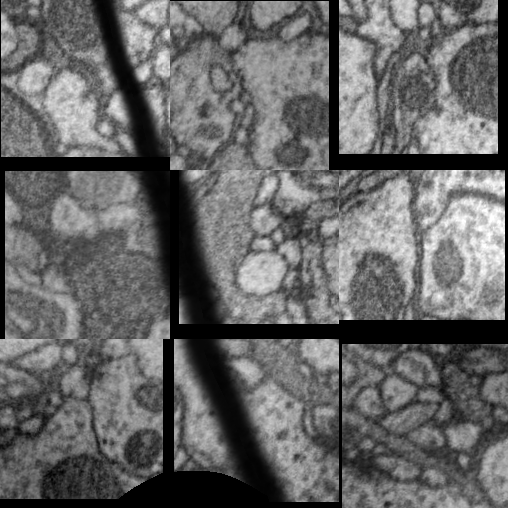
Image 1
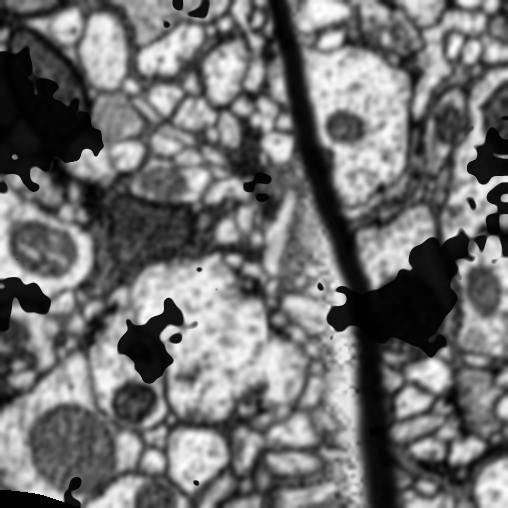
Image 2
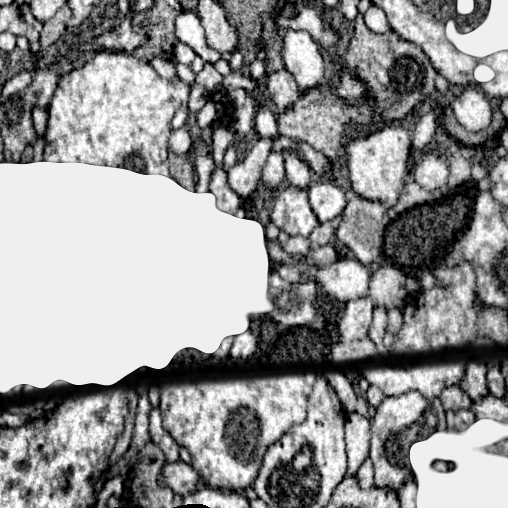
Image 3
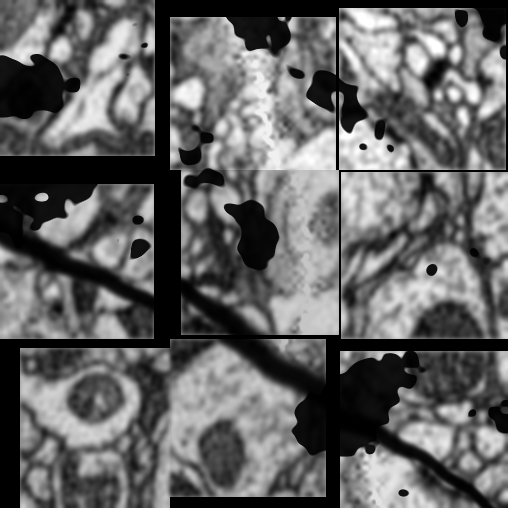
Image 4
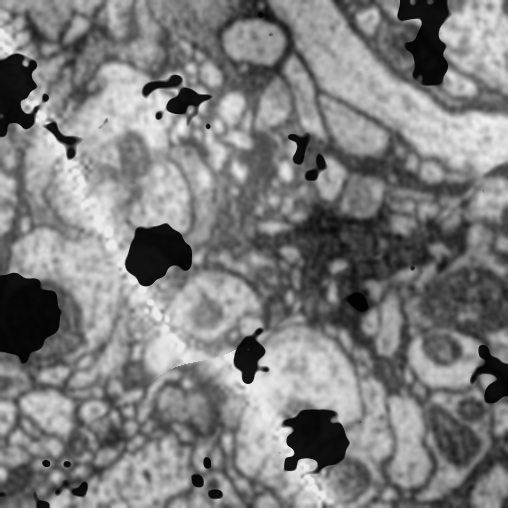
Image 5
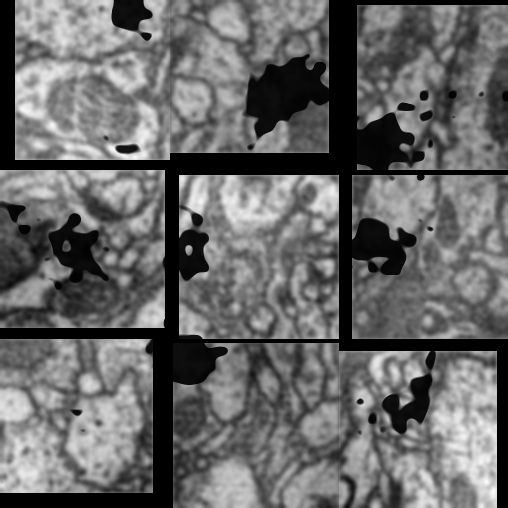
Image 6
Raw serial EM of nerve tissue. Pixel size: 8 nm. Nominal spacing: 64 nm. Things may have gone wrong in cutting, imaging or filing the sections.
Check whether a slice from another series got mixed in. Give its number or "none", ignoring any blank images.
6

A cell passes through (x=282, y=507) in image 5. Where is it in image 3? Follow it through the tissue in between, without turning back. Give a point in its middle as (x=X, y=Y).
(x=182, y=477)

